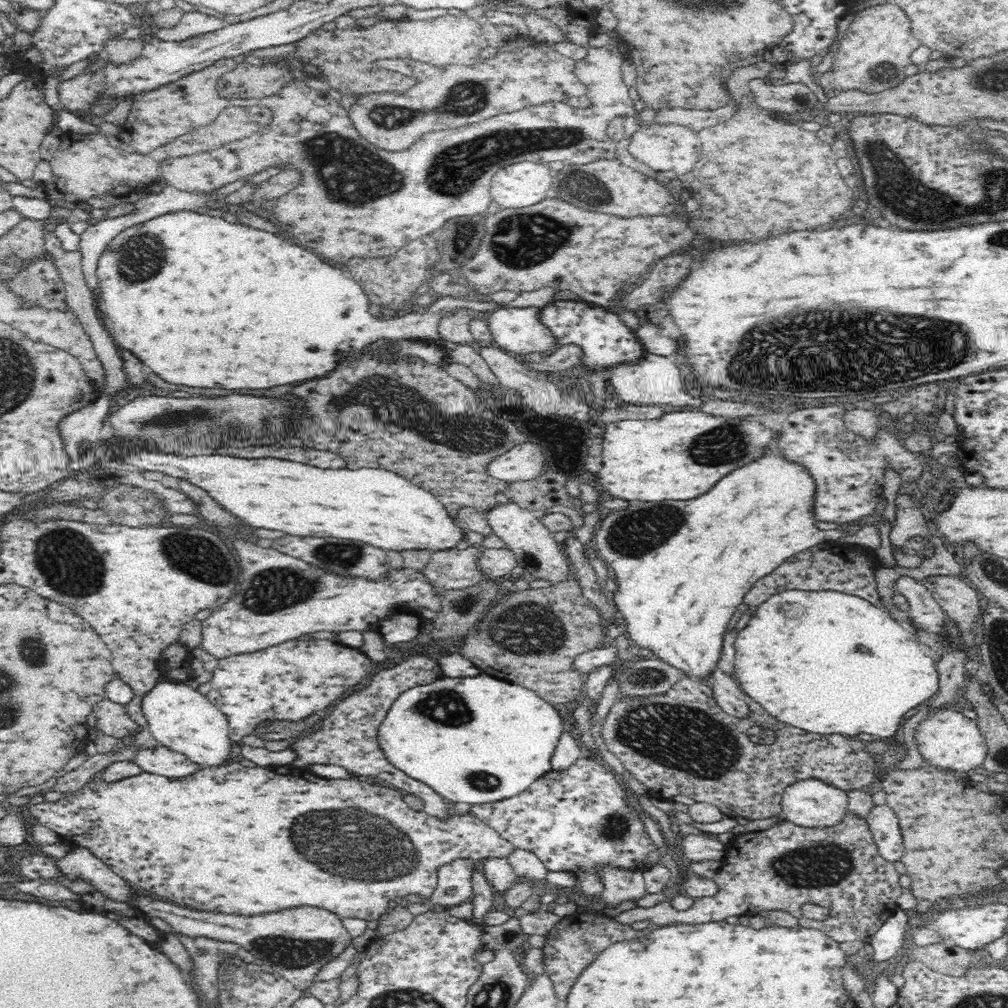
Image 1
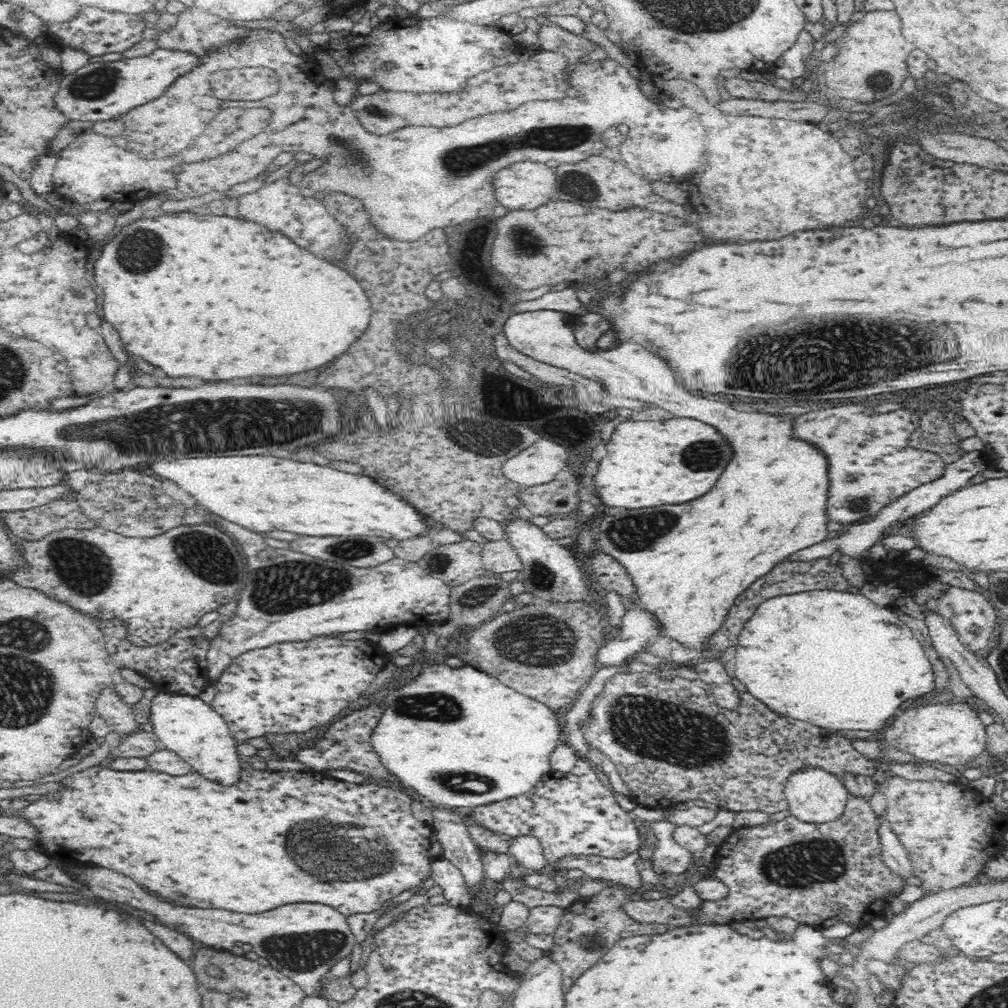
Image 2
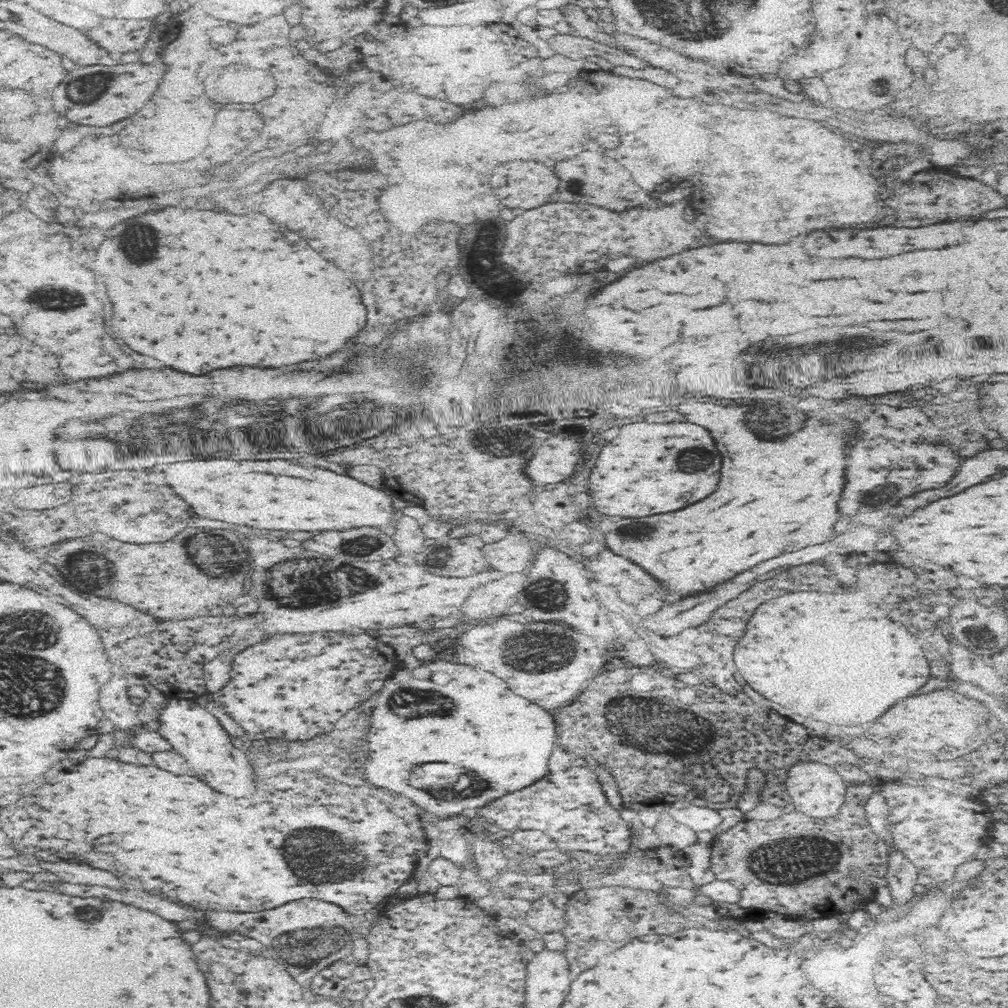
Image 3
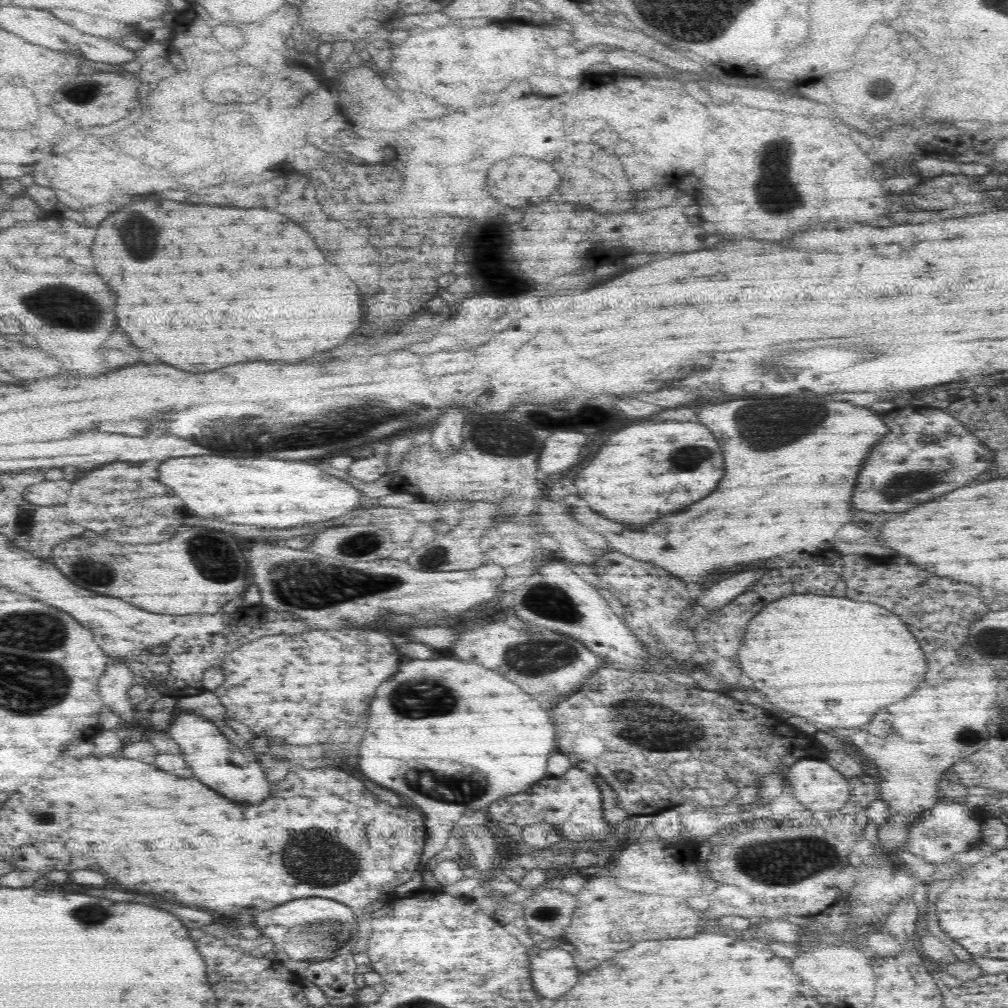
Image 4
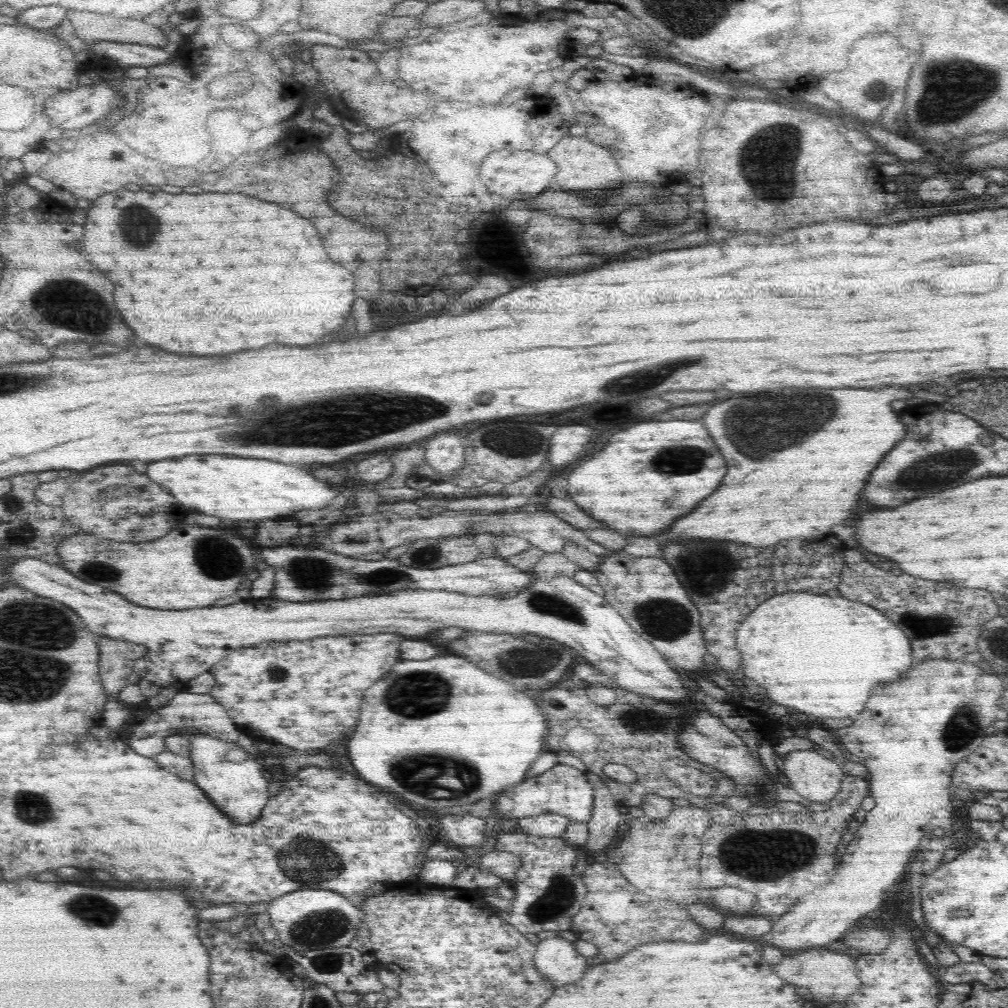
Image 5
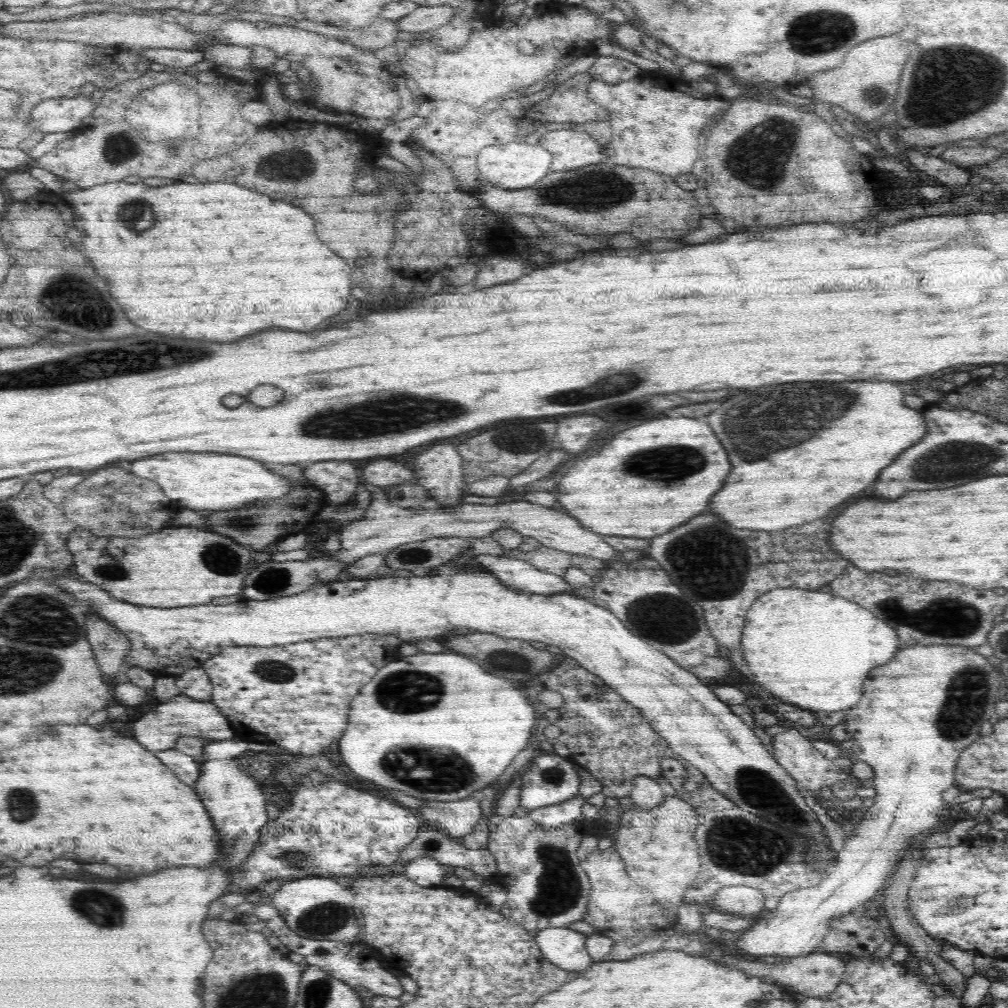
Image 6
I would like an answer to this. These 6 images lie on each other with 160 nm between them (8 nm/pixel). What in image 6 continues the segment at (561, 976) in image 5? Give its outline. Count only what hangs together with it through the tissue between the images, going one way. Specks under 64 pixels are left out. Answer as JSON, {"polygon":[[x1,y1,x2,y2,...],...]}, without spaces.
{"polygon":[[567,927,545,928,535,937,542,957,549,963,570,973,590,968,592,957,586,951,586,935]]}

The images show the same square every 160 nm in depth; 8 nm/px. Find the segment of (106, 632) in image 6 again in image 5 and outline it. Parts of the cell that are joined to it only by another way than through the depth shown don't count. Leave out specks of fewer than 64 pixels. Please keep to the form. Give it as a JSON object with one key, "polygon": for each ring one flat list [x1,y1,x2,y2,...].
{"polygon":[[99,638,98,644,101,686,109,699,118,701,124,688,130,686,130,681,134,679,134,660,146,656,149,648,107,638]]}

